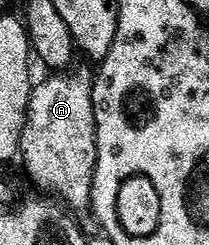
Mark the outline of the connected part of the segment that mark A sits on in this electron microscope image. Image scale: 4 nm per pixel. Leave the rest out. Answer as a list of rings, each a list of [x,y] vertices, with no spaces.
[[[75,72],[51,73],[49,76],[46,76],[50,78],[44,79],[39,86],[37,83],[37,85],[31,89],[30,111],[26,113],[26,127],[22,133],[20,158],[21,161],[26,161],[26,170],[30,173],[31,180],[42,189],[39,191],[61,200],[67,207],[73,208],[75,211],[84,210],[84,212],[86,212],[90,210],[90,193],[92,192],[92,184],[94,183],[94,169],[98,163],[98,133],[96,132],[96,116],[94,115],[94,78],[91,77],[91,75],[74,73]]]

